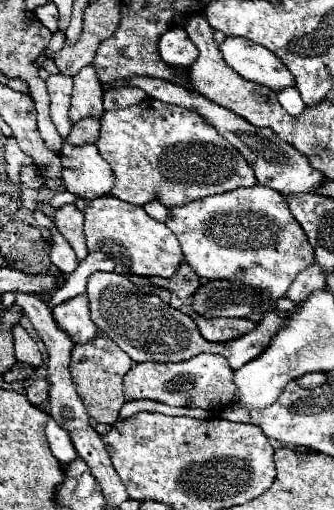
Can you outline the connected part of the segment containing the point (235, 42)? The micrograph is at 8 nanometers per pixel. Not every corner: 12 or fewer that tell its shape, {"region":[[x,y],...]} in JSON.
{"region":[[225,37],[223,61],[243,79],[283,89],[291,71],[269,49]]}

